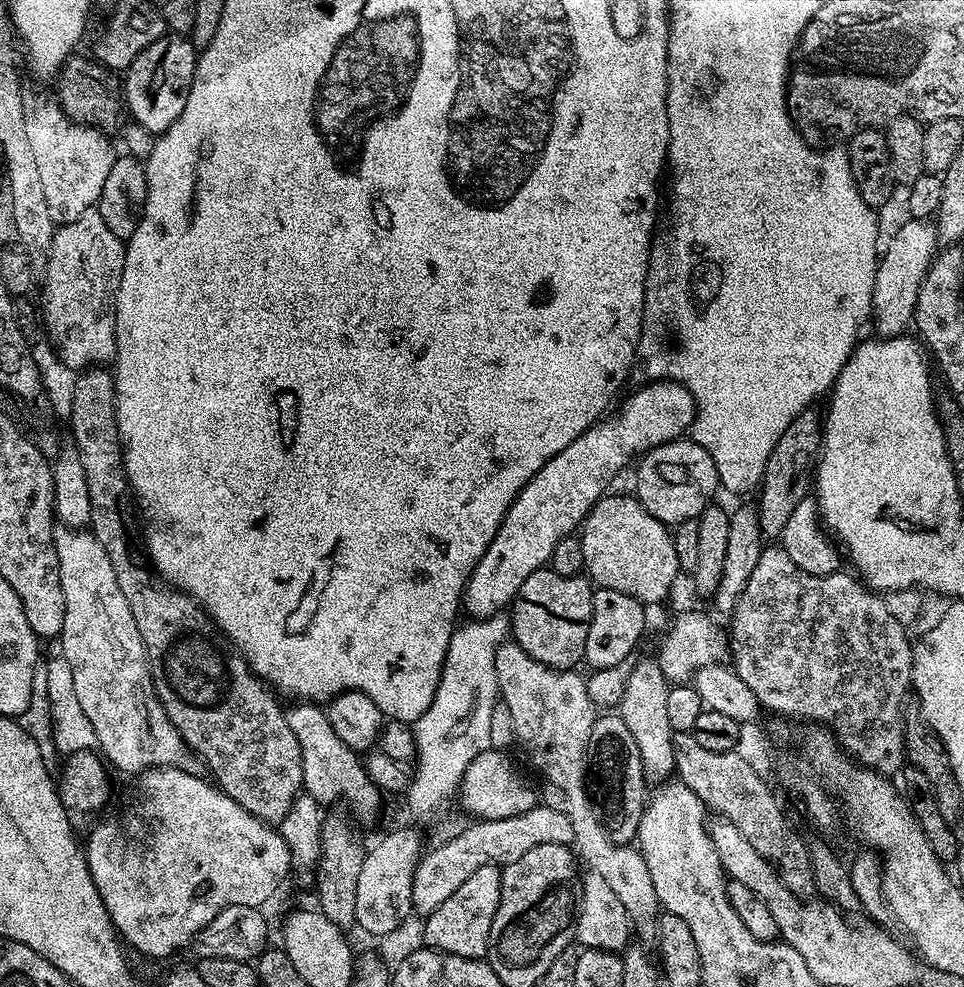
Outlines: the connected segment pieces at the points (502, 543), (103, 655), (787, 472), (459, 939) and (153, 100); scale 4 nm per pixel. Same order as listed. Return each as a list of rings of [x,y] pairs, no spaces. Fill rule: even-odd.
[[[652,380],[645,388],[630,393],[625,398],[624,405],[614,412],[574,438],[566,450],[558,450],[558,454],[554,454],[554,458],[550,458],[550,462],[546,462],[546,466],[542,466],[542,470],[538,470],[538,474],[534,474],[534,478],[530,478],[530,482],[526,482],[524,489],[516,495],[502,518],[502,526],[498,526],[498,534],[494,534],[486,554],[482,554],[470,574],[468,585],[464,587],[462,608],[465,613],[469,612],[469,617],[483,618],[503,613],[515,600],[522,582],[551,561],[554,546],[558,546],[562,538],[573,535],[583,525],[589,510],[609,491],[608,483],[632,459],[635,461],[643,457],[645,452],[660,444],[681,439],[691,429],[696,417],[696,399],[690,390],[686,390],[686,386],[676,380]]]
[[[60,526],[56,530],[56,553],[60,563],[62,594],[66,598],[66,622],[62,622],[58,642],[66,662],[70,662],[74,694],[78,694],[82,714],[86,714],[86,718],[90,718],[90,726],[94,726],[99,751],[110,764],[112,762],[124,772],[140,774],[149,768],[180,768],[183,772],[199,773],[202,768],[200,757],[186,747],[180,731],[172,725],[152,691],[148,647],[142,642],[142,634],[138,634],[126,594],[118,590],[118,574],[114,574],[114,562],[110,562],[102,542],[98,542],[91,531]]]
[[[810,407],[790,426],[786,426],[786,434],[778,438],[778,446],[770,454],[766,462],[764,477],[760,479],[758,497],[758,511],[760,514],[760,532],[766,538],[778,538],[790,519],[790,514],[794,514],[794,506],[798,502],[809,499],[814,488],[814,469],[816,461],[820,458],[822,447],[822,416],[815,407]]]
[[[494,864],[478,866],[438,910],[434,910],[423,921],[423,943],[438,952],[449,952],[455,956],[465,956],[471,960],[479,960],[488,955],[488,935],[494,922],[494,914],[500,901],[501,869]]]
[[[165,34],[158,37],[126,69],[124,80],[126,108],[132,111],[131,119],[151,134],[165,132],[182,114],[190,86],[194,82],[194,70],[198,59],[198,49],[187,36]]]

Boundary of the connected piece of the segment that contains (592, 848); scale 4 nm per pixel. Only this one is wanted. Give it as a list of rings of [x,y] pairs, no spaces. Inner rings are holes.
[[[506,642],[500,647],[494,658],[494,670],[498,674],[499,699],[510,710],[515,743],[524,747],[529,762],[545,776],[543,779],[566,794],[566,812],[570,826],[574,826],[572,844],[575,855],[583,863],[585,860],[591,871],[602,874],[618,902],[622,902],[635,935],[637,932],[645,940],[645,945],[655,945],[656,926],[662,909],[658,894],[654,894],[650,870],[646,870],[646,862],[639,850],[616,844],[608,837],[588,796],[586,746],[590,742],[590,730],[598,708],[588,693],[587,679],[583,675],[580,677],[579,671],[551,668],[530,658],[530,654],[515,642]]]

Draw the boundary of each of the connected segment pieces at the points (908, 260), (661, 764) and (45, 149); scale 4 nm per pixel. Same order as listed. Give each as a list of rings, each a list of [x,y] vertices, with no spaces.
[[[908,218],[886,244],[878,256],[870,317],[870,324],[876,327],[875,335],[880,338],[905,335],[913,323],[920,287],[938,250],[935,223],[931,219]]]
[[[659,663],[644,664],[637,672],[633,671],[624,685],[624,693],[618,705],[618,714],[622,722],[634,734],[642,758],[645,777],[649,781],[664,782],[675,773],[674,746],[670,719],[667,714],[667,694],[670,682],[665,679]]]
[[[59,103],[40,104],[33,112],[31,109],[27,117],[26,138],[38,165],[38,175],[42,178],[50,218],[54,218],[57,226],[74,222],[74,218],[82,218],[86,210],[99,205],[102,186],[110,175],[110,166],[114,166],[117,149],[112,149],[101,129],[71,120]]]

